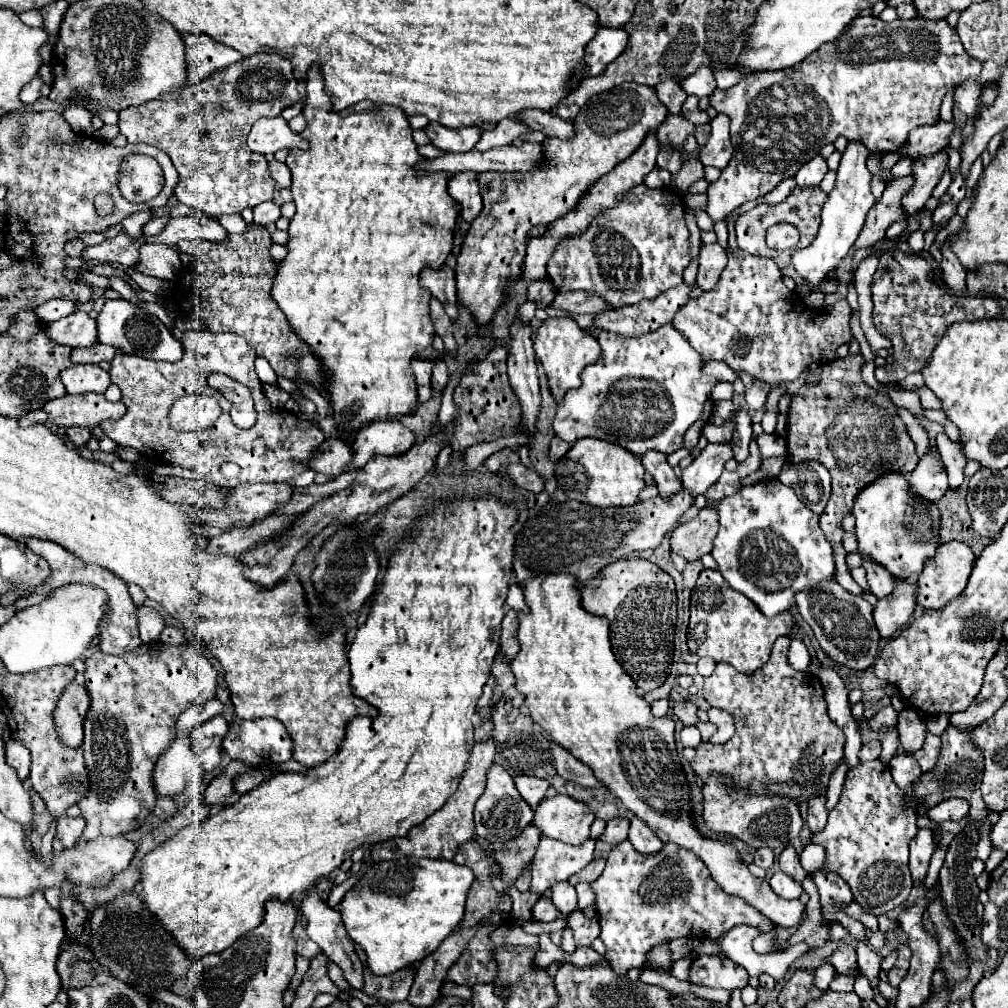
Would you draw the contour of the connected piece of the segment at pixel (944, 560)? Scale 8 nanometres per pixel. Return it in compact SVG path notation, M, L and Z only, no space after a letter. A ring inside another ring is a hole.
M963 542L941 544L935 550L935 556L931 556L931 558L925 560L925 568L919 574L917 590L915 590L917 604L927 610L927 608L945 606L949 600L957 598L965 590L965 586L967 586L967 578L971 574L973 562L975 562L975 556L973 556L973 552L971 552L971 548L967 544L963 544Z

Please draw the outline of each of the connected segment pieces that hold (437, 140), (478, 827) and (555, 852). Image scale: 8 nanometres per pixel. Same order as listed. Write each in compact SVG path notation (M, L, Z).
M431 122L425 128L431 144L443 152L467 152L473 150L481 138L481 130L477 126L465 126L459 130L451 130L447 126L439 126L439 122Z
M491 766L487 770L487 786L481 798L475 802L475 832L479 838L489 840L491 844L495 842L505 842L521 834L521 830L533 820L533 810L523 802L519 796L513 778L507 774L503 766Z
M543 836L531 862L531 892L541 894L555 882L581 872L593 860L593 848L595 840L587 840L583 846L567 846Z

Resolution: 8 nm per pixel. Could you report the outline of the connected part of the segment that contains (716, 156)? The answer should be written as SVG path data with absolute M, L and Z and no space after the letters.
M717 114L711 120L711 138L699 150L699 160L703 166L715 166L723 170L733 156L733 146L729 140L729 118L725 114Z

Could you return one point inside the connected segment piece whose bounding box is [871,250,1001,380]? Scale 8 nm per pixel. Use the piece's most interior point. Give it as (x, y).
(912, 310)

